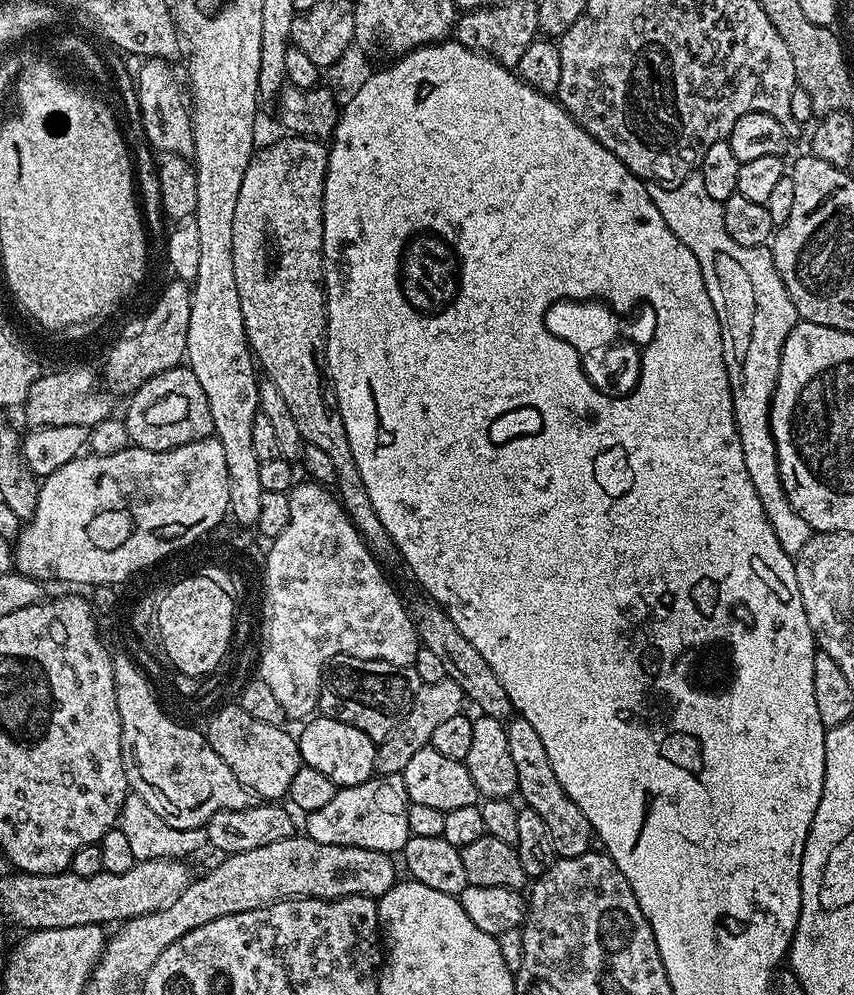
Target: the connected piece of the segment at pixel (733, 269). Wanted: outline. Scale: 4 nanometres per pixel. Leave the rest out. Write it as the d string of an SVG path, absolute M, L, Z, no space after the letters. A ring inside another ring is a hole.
M699 174L688 176L680 183L671 186L665 186L659 182L649 183L648 193L654 206L658 206L658 214L666 218L666 226L670 226L670 230L674 230L674 234L686 245L690 254L698 258L698 266L702 270L706 290L710 294L710 302L714 302L714 310L718 314L718 322L722 330L722 350L730 378L734 422L738 430L738 438L742 442L742 459L746 462L746 472L750 474L750 480L754 482L754 488L758 490L758 498L762 501L762 510L770 526L774 526L774 536L778 538L778 542L782 542L782 550L786 550L789 556L795 558L799 556L802 546L810 542L814 533L810 522L805 522L802 514L798 514L794 506L790 506L790 498L786 498L786 490L782 486L782 478L778 470L778 450L770 426L772 395L776 389L782 346L790 330L794 330L794 326L798 323L794 302L778 274L771 251L764 246L758 248L738 246L738 242L734 242L734 238L726 234L724 205L721 201L710 198Z

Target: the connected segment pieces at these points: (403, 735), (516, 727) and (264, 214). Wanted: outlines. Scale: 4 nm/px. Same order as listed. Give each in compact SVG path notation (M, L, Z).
M447 679L442 682L420 684L416 689L416 699L412 702L412 709L409 710L407 716L400 721L394 732L379 741L376 749L376 772L381 776L401 775L406 762L410 762L410 758L414 758L418 750L431 745L436 727L449 718L461 715L463 708L460 707L463 704L466 704L466 697L456 680Z
M519 714L513 715L506 724L506 742L510 746L514 766L518 766L516 790L519 799L524 799L523 803L527 808L534 810L534 814L538 814L538 818L542 818L542 822L546 822L546 830L550 833L550 842L554 846L557 857L578 858L589 852L594 844L594 833L590 822L586 818L586 814L582 814L582 810L578 810L578 806L574 806L574 798L570 798L570 794L566 794L566 790L562 790L562 782L558 782L558 777L554 774L554 766L550 766L550 758L546 755L546 750L542 746L542 738L538 738L534 726L530 726L530 722L526 722L526 718L522 718Z
M288 134L285 137L285 140L270 145L265 152L257 151L253 155L252 163L249 164L246 174L242 178L242 190L238 190L238 206L234 206L234 282L238 282L238 299L242 302L242 322L246 330L248 347L252 349L252 355L259 371L266 377L267 383L278 386L278 390L286 402L286 407L290 409L290 414L298 426L298 434L302 434L305 444L318 446L330 457L336 475L334 488L335 491L340 491L338 504L343 509L344 514L348 516L349 522L358 530L358 534L364 540L364 545L372 551L377 560L387 562L387 560L393 559L395 561L398 556L398 549L390 538L390 534L386 534L386 526L382 524L382 518L378 518L378 514L374 510L370 494L362 482L362 474L358 474L358 466L354 462L354 454L350 450L350 438L346 438L344 417L340 414L332 416L333 409L330 404L330 409L328 409L328 404L324 401L326 380L322 375L322 353L328 335L328 296L324 293L324 269L326 267L324 262L324 175L328 169L328 148L325 145L320 145L323 143L316 138L295 134Z

